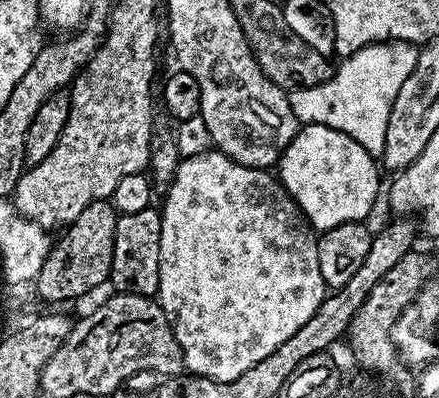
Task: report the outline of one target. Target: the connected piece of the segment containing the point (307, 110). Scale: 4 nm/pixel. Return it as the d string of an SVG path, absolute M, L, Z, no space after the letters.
M377 42L371 46L360 48L360 52L356 52L352 56L341 59L337 63L334 75L324 84L320 84L316 88L300 88L299 90L289 91L290 103L292 104L292 112L298 117L299 123L302 124L324 124L328 128L336 128L340 132L344 132L348 136L352 136L352 140L356 140L356 144L360 144L360 148L364 148L376 160L381 159L384 152L384 132L388 132L388 112L392 112L392 103L396 100L396 92L400 92L404 80L408 80L412 68L416 68L416 60L418 59L419 47L412 42Z

